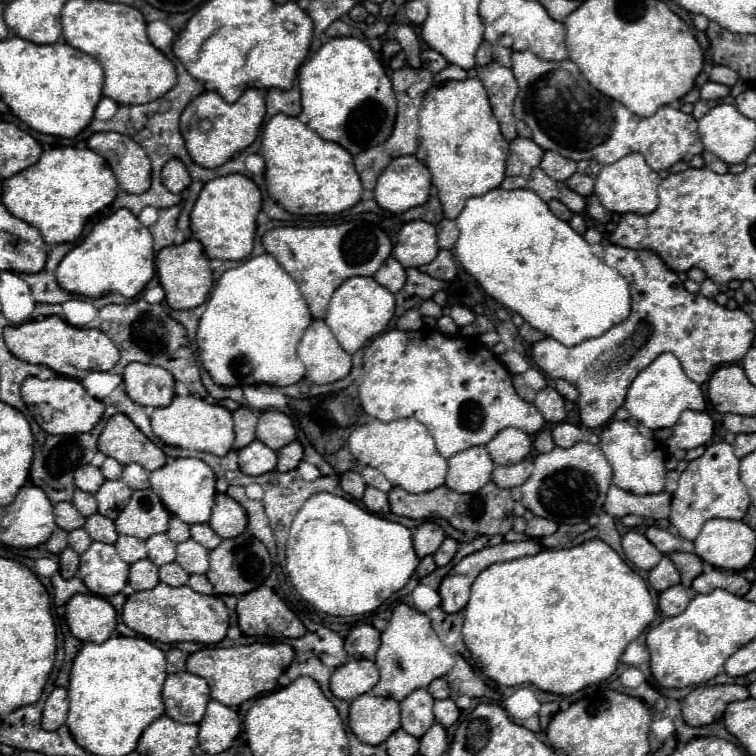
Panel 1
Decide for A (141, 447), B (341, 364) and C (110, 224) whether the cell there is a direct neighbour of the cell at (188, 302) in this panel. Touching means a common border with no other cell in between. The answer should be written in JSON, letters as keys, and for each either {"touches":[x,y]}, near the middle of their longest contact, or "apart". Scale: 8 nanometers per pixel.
{"A":"apart","B":"apart","C":{"touches":[155,264]}}

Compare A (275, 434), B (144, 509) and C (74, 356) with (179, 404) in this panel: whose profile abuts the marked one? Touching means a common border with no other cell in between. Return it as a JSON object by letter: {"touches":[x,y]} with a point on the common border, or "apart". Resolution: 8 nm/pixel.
{"A":"apart","B":"apart","C":"apart"}

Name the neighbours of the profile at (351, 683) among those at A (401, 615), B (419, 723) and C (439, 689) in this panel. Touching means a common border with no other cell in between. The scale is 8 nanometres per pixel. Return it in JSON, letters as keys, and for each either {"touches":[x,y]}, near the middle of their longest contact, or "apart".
{"A":{"touches":[378,675]},"B":"apart","C":"apart"}

